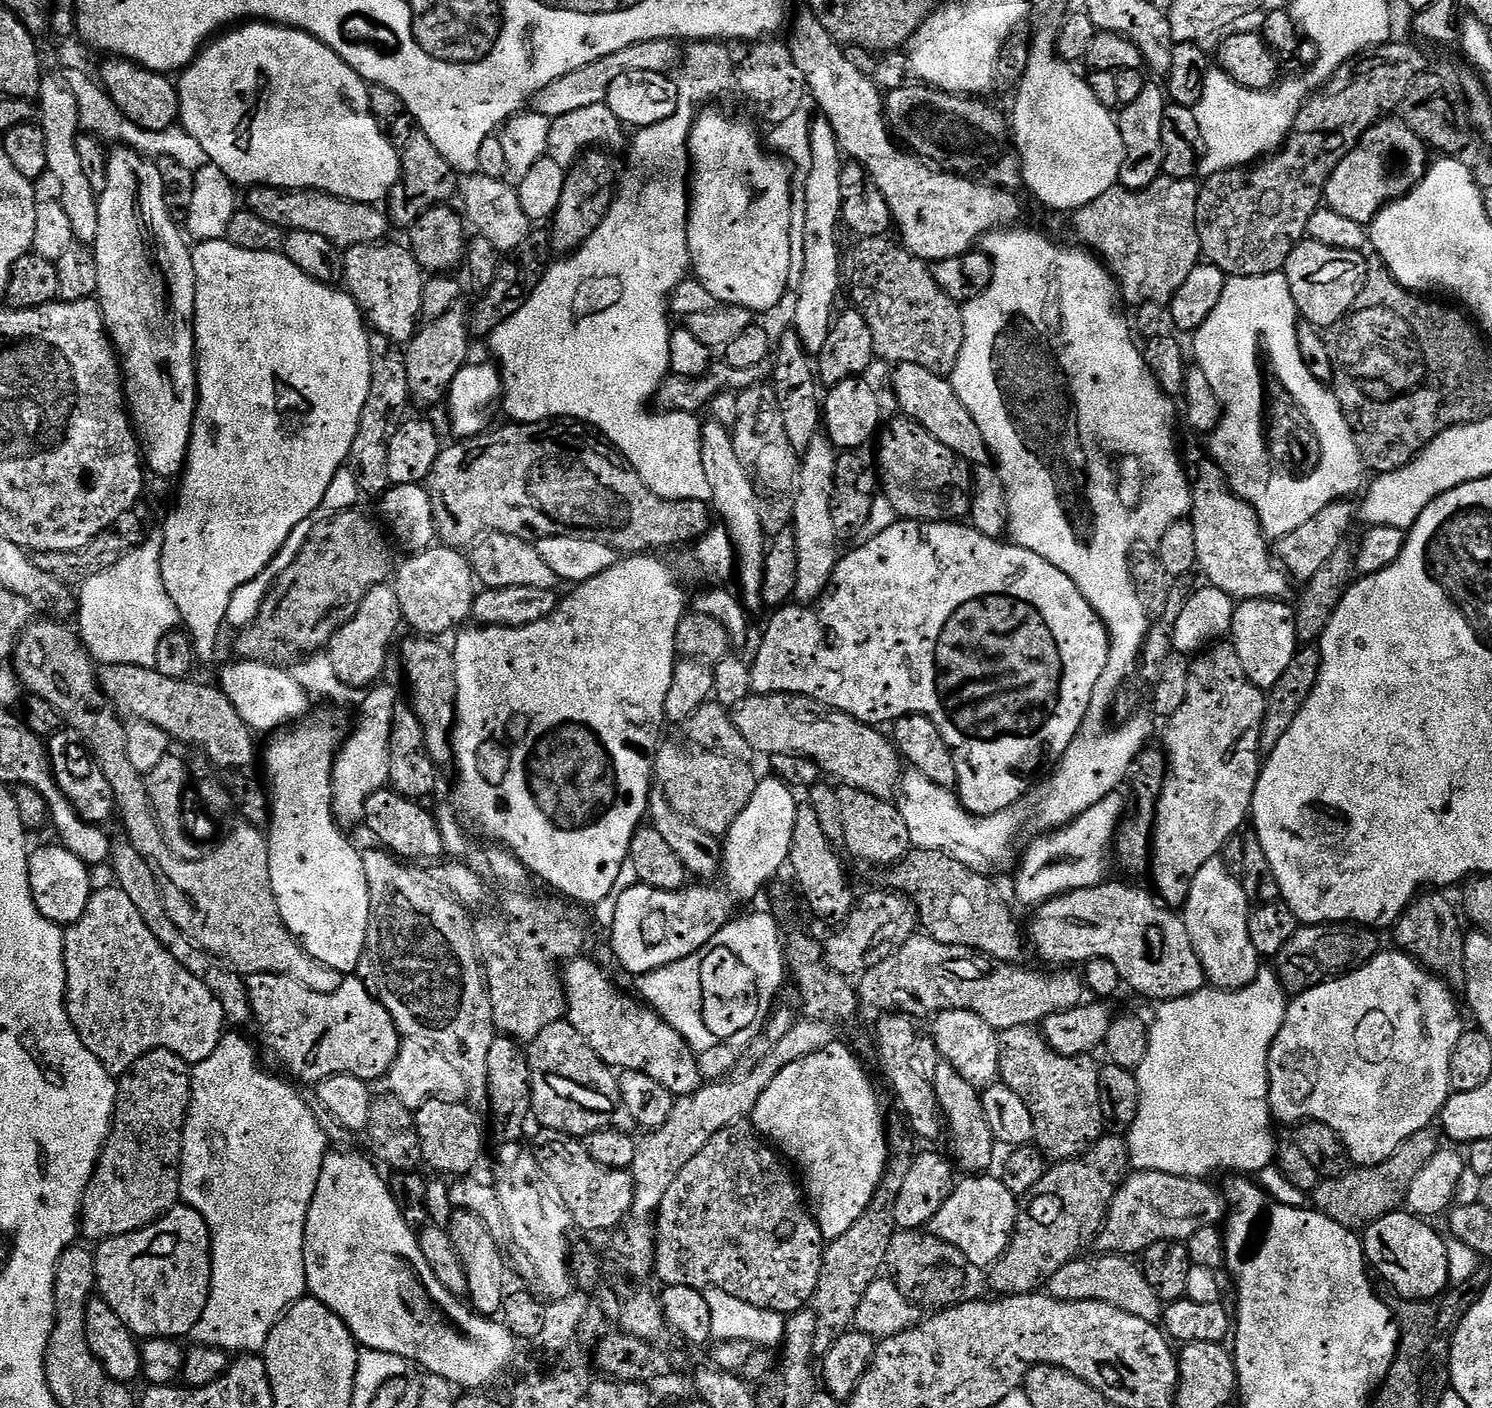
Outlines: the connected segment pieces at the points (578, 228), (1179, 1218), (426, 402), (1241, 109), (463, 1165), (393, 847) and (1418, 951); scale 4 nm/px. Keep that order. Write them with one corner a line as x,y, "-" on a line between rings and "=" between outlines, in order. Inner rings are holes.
589,150
567,169
562,186
562,202
550,221
552,251
556,254
576,252
602,226
618,191
616,164
604,150
=
1137,1172
1124,1177
1120,1189
1114,1194
1108,1217
1100,1227
1100,1233
1094,1241
1095,1247
1104,1254
1143,1254
1154,1242
1167,1240
1188,1241
1190,1234
1202,1230
1202,1226
1217,1226
1226,1215
1226,1205
1221,1193
1211,1188
1208,1180
1195,1180
1174,1174
1161,1172
=
454,307
442,318
425,323
417,331
415,338
403,349
410,400
413,405
421,404
424,408
432,408
435,404
443,405
447,401
454,378
458,378
458,374
470,360
469,317
468,308
=
1209,71
1206,86
1202,86
1202,98
1194,109
1202,141
1199,175
1207,178
1227,168
1243,168
1275,153
1287,138
1298,110
1309,95
1310,87
1304,80
1284,78
1266,90
1247,89
1224,71
=
427,1100
423,1106
415,1109
414,1115
418,1138
420,1139
423,1163
432,1167
436,1174
447,1174
452,1178
473,1175
480,1164
480,1155
484,1152
484,1128
480,1125
480,1116
471,1103
458,1100
=
386,787
378,790
378,794
370,798
370,802
366,802
364,824
381,840
377,841
401,861
432,860
431,862
436,862
445,855
444,839
435,815
431,811
427,812
424,807
423,803
408,800
405,796
392,791
391,787
=
1428,890
1417,896
1408,905
1408,908
1394,925
1394,933
1396,932
1395,947
1401,952
1407,952
1413,960
1417,960
1433,976
1440,977
1449,985
1460,986
1464,982
1466,928
1462,923
1462,916
1457,905
1455,908
1444,896
1447,895
1443,891

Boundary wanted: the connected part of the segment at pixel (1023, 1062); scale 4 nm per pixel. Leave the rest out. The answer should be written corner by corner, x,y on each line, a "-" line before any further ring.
1027,1024
1005,1028
999,1033
1000,1038
1000,1075
999,1079
1022,1102
1026,1102
1026,1110
1030,1110
1030,1118
1034,1118
1034,1144
1044,1153
1049,1161
1074,1160
1084,1155
1093,1144
1105,1135
1102,1102
1098,1090
1098,1078
1101,1065
1092,1061
1091,1055
1063,1056
1055,1052
1044,1041
1044,1033
1039,1027

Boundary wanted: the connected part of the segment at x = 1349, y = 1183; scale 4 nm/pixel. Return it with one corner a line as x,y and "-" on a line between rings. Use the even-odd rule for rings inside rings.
1435,1127
1418,1130
1418,1134
1406,1138
1406,1142
1402,1142
1402,1146
1398,1146
1398,1150
1394,1150
1386,1162
1352,1166
1341,1176
1321,1179
1319,1186
1310,1194
1311,1207
1342,1226
1363,1230
1378,1218
1405,1207
1410,1182
1414,1182
1418,1170
1422,1170
1422,1166
1434,1158
1441,1146
1442,1136

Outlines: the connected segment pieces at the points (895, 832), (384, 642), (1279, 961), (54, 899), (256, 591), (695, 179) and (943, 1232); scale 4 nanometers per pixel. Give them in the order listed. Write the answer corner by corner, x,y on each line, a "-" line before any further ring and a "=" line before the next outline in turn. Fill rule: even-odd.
847,786
838,791
838,802
842,802
842,822
844,826
843,847
852,856
865,860
868,864
897,864
912,848
910,830
902,818
899,807
892,800
883,800
874,794
866,794
857,788
=
385,582
366,594
355,617
333,634
326,649
339,680
347,689
364,690
381,679
380,674
384,670
388,650
402,625
401,606
393,585
=
1351,922
1297,927
1294,938
1290,938
1290,942
1286,942
1286,946
1282,946
1282,950
1274,957
1274,971
1285,993
1305,992
1328,980
1335,980
1354,968
1361,968
1363,964
1369,964
1382,948
1376,936
1379,935
1373,929
=
53,842
45,848
33,847
28,857
28,877
36,909
53,924
67,926
78,922
94,891
92,876
88,872
91,872
89,865
83,864
59,843
=
347,466
340,468
338,474
334,474
334,482
330,482
330,486
326,490
326,498
322,498
322,506
318,506
318,510
314,510
311,520
300,523
294,529
294,534
290,534
290,538
284,543
280,553
273,558
270,566
266,566
266,570
262,570
262,574
258,574
258,578
250,578
250,582
246,582
246,586
238,586
238,590
234,590
234,598
230,598
230,610
226,610
227,627
229,629
232,627
236,628
235,630
243,630
249,624
253,624
262,610
269,590
272,589
272,582
277,580
286,568
298,558
316,526
324,520
334,518
340,512
353,511
359,505
356,504
359,500
362,500
362,493
358,482
354,482
354,474
=
708,106
697,115
692,133
688,139
688,159
690,161
690,203
688,206
688,253
692,259
690,265
695,279
710,290
710,294
721,305
734,308
745,308
753,314
768,312
771,308
776,308
784,300
784,295
788,292
788,284
792,280
792,263
790,262
790,230
792,229
792,176
794,172
791,167
779,155
764,156
765,145
762,143
762,136
756,133
756,128
752,124
747,124
744,120
735,120
732,116
727,116
724,112
719,112
716,106
=
968,1174
957,1183
956,1189
946,1198
942,1210
934,1214
927,1231
938,1238
958,1246
966,1254
973,1269
991,1269
1002,1258
1016,1233
1018,1198
1010,1192
1000,1178
992,1174

